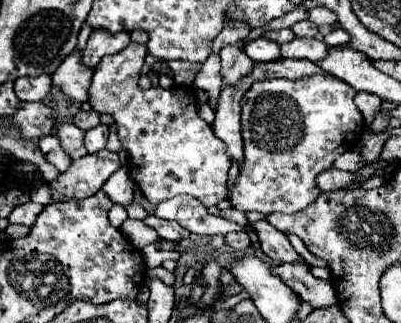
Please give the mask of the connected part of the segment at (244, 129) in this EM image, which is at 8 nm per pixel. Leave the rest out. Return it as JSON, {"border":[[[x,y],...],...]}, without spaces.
{"border":[[[315,75],[303,77],[299,81],[291,79],[265,79],[255,81],[251,89],[243,95],[241,101],[241,135],[243,135],[243,165],[239,169],[239,177],[231,187],[229,201],[235,209],[259,211],[259,213],[297,213],[311,205],[319,197],[319,187],[315,177],[333,167],[335,159],[351,151],[359,145],[361,135],[365,131],[365,121],[361,111],[357,109],[353,97],[357,95],[351,85],[331,77],[331,75]]]}

